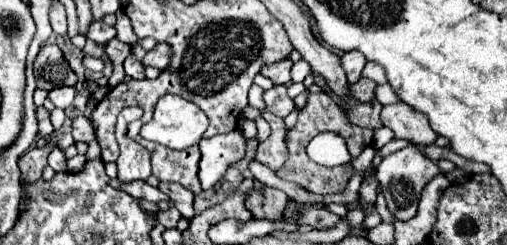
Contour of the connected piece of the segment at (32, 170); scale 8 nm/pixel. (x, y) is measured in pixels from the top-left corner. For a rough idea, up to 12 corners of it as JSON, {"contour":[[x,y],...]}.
{"contour":[[54,134],[42,148],[32,148],[20,158],[22,178],[42,178],[46,158],[54,148]]}

